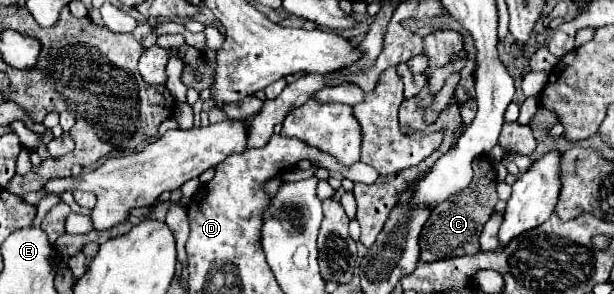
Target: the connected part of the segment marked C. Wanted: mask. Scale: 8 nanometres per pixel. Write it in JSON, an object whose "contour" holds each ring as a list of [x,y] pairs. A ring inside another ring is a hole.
{"contour":[[[479,156],[473,162],[475,178],[471,182],[471,188],[465,190],[465,194],[455,194],[451,202],[443,202],[443,206],[435,206],[431,212],[429,220],[425,222],[421,236],[419,236],[419,246],[421,246],[421,262],[437,262],[441,258],[455,258],[455,256],[465,256],[465,254],[475,254],[481,250],[479,246],[479,236],[485,226],[485,222],[491,218],[495,204],[499,199],[508,201],[512,187],[506,182],[495,182],[495,172],[493,164],[485,160],[487,156]],[[497,184],[497,192],[495,192]],[[497,194],[498,197],[497,198]]]}

